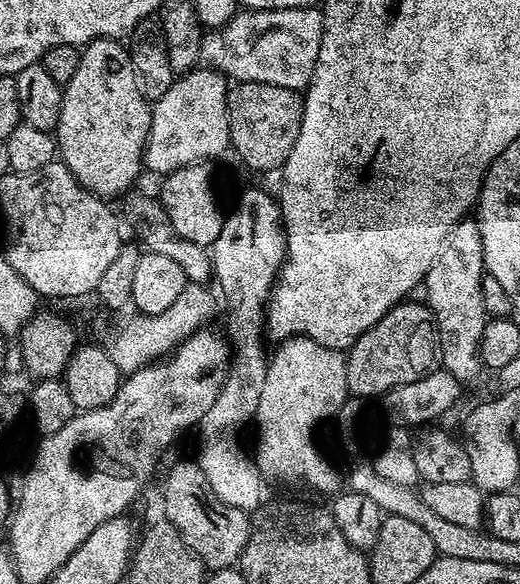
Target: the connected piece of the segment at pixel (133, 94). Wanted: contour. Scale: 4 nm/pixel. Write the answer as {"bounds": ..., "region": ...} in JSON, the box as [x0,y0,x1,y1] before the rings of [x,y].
{"bounds":[54,38,152,200],"region":[[[93,38],[83,47],[74,80],[63,87],[62,112],[54,131],[59,157],[72,175],[92,194],[105,200],[123,195],[142,171],[152,112],[150,103],[134,84],[134,68],[127,49],[115,38]]]}

